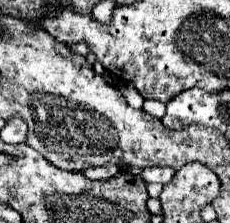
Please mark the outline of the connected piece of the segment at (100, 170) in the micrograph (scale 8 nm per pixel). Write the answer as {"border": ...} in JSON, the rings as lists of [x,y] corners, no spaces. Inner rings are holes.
{"border":[[[106,165],[106,167],[90,167],[84,171],[84,175],[88,179],[110,179],[118,173],[118,167],[116,165]]]}

